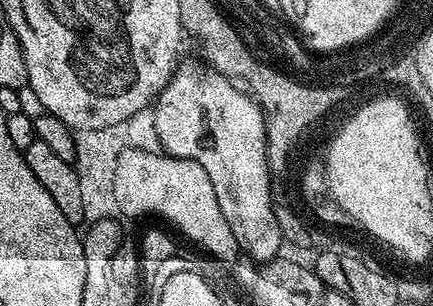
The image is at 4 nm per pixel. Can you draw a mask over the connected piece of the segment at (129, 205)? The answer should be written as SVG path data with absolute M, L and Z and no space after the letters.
M127 148L118 157L114 175L115 196L118 212L125 215L162 215L174 223L202 252L216 259L233 261L238 258L239 248L231 225L219 209L211 177L203 173L203 165L190 159L176 159L174 155L145 152Z

